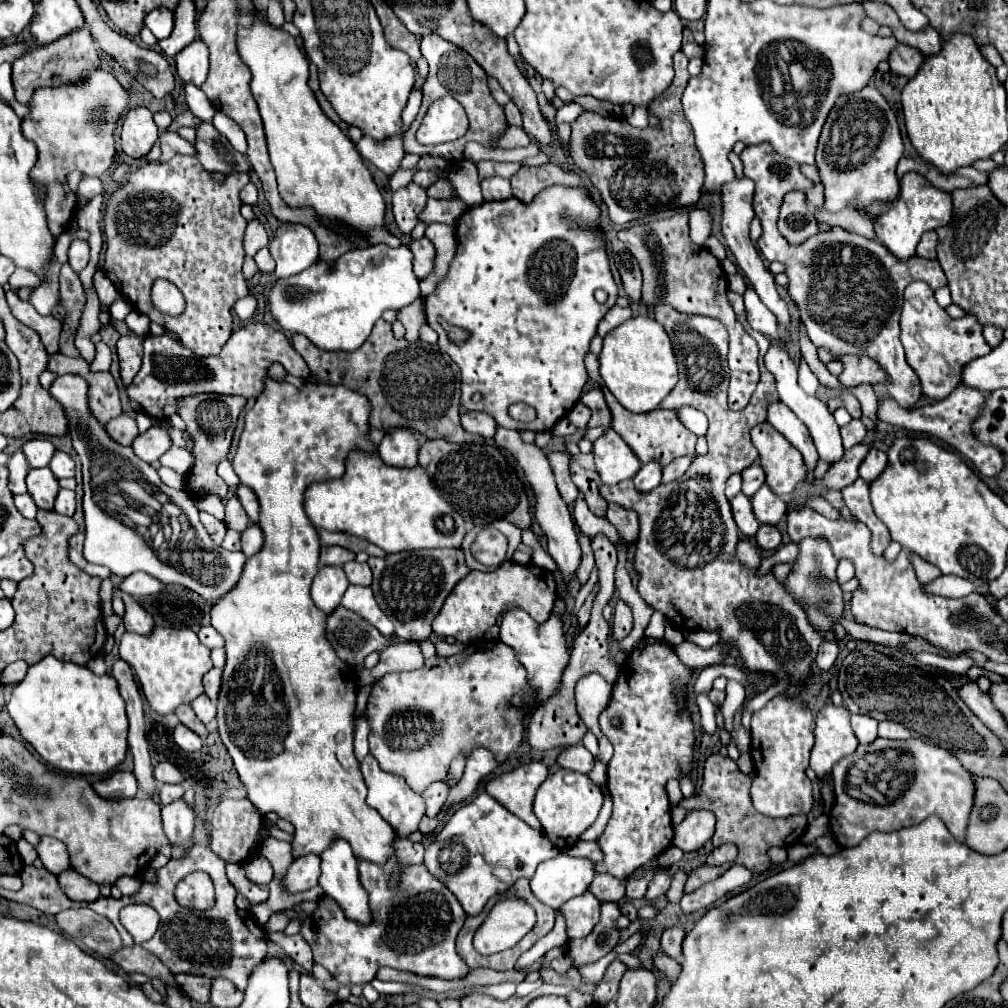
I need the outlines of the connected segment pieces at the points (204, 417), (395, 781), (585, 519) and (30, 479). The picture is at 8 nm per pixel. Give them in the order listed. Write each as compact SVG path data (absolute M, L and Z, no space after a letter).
M197 394L189 398L179 400L179 416L187 424L187 434L193 438L193 456L195 456L195 466L187 474L189 478L189 492L193 494L227 494L227 484L223 478L217 474L217 464L227 458L233 432L237 426L237 418L241 410L245 408L247 400L243 396L219 396L219 394Z
M367 756L361 764L361 772L363 772L363 778L365 778L365 784L369 788L369 796L367 796L367 802L401 834L401 836L409 836L411 832L417 830L419 826L419 820L423 818L425 814L425 800L415 794L407 782L399 776L393 776L393 774L387 774L379 768L379 764Z
M579 496L575 508L573 508L573 516L577 520L577 524L581 526L583 534L593 538L595 534L605 534L611 542L619 542L619 534L615 530L615 526L607 520L607 518L601 518L601 516L595 516L589 508L587 508L587 502Z
M49 468L31 470L27 476L27 488L39 508L43 508L43 510L53 508L55 496L59 492L59 482Z

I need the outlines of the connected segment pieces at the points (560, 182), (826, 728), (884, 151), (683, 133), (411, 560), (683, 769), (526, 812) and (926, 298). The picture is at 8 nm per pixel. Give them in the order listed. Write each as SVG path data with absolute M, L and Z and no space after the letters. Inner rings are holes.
M545 164L539 168L531 168L531 166L523 166L513 178L511 178L511 186L513 186L513 196L521 202L531 202L543 188L549 186L565 186L565 188L585 188L583 180L579 178L579 174L573 172L565 172L555 164Z
M825 704L815 718L815 746L811 750L811 768L821 780L831 772L833 764L843 756L855 752L857 738L849 724L849 710L845 706Z
M865 86L861 92L841 96L827 116L817 148L817 168L825 186L825 210L839 212L853 204L865 210L875 200L893 202L899 194L895 166L903 152L897 116L879 90Z
M677 52L673 60L675 78L671 86L649 104L649 112L659 118L659 126L647 126L639 130L621 116L607 118L595 112L583 112L573 122L571 158L601 192L601 198L607 204L609 216L615 224L625 224L665 210L693 208L701 198L705 178L703 162L695 148L691 124L687 124L681 108L683 88L691 78L687 72L689 60L683 52Z
M439 548L439 550L415 550L387 554L385 558L369 556L367 564L373 570L373 592L379 608L395 624L395 634L407 642L427 640L433 630L431 622L439 614L445 598L453 586L469 574L461 548Z
M643 638L619 670L611 700L599 716L599 726L613 744L615 754L607 768L613 812L597 840L603 852L603 862L595 864L597 874L611 874L625 880L671 846L673 826L665 786L671 778L679 780L693 770L695 728L687 710L687 684L691 674L693 670L681 664L673 646L655 638ZM675 682L679 682L679 694L673 690ZM613 716L623 720L623 728L617 730L611 726L609 720Z
M529 762L507 774L491 778L485 790L509 812L527 822L531 828L541 828L539 820L533 814L533 798L541 782L547 778L547 774L549 768L545 764Z
M911 282L905 288L905 302L901 308L900 340L905 348L907 364L915 370L921 382L923 396L929 400L943 400L947 398L961 380L963 364L969 364L971 360L977 360L979 356L985 356L991 352L987 346L979 320L971 314L965 314L963 318L951 318L935 300L933 290L925 282Z

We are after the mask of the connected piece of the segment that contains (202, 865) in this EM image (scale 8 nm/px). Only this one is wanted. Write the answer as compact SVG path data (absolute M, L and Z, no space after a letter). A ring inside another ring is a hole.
M197 844L197 846L189 848L187 852L179 854L177 858L171 858L167 862L167 866L157 870L157 876L159 876L157 884L143 882L141 890L133 898L127 898L127 896L123 896L121 900L99 898L99 900L91 902L89 908L101 916L107 916L115 924L125 946L131 946L133 938L121 926L119 910L127 904L139 904L139 902L155 908L161 916L161 922L159 922L159 930L155 932L151 942L141 944L145 950L155 954L173 974L185 972L185 974L197 974L197 976L207 976L207 978L227 978L235 984L235 988L245 990L249 972L267 956L267 934L261 926L255 924L253 916L249 916L249 914L243 916L239 912L239 908L235 906L237 892L225 876L225 862L219 856L215 856L209 846ZM195 870L209 872L209 876L215 884L215 892L217 892L215 906L205 912L179 906L175 900L175 894L173 894L173 884L177 884L183 876L187 876Z

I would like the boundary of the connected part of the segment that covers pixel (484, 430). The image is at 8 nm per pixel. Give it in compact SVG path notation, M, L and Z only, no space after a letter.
M465 412L461 416L461 424L467 432L479 434L483 438L493 438L497 430L497 422L493 416L487 416L485 412Z

